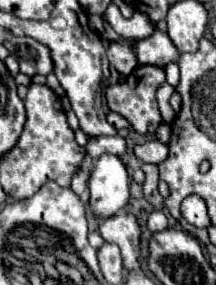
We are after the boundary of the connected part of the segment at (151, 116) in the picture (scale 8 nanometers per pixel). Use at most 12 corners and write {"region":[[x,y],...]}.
{"region":[[137,67],[107,89],[107,105],[141,133],[161,123],[165,71]]}

